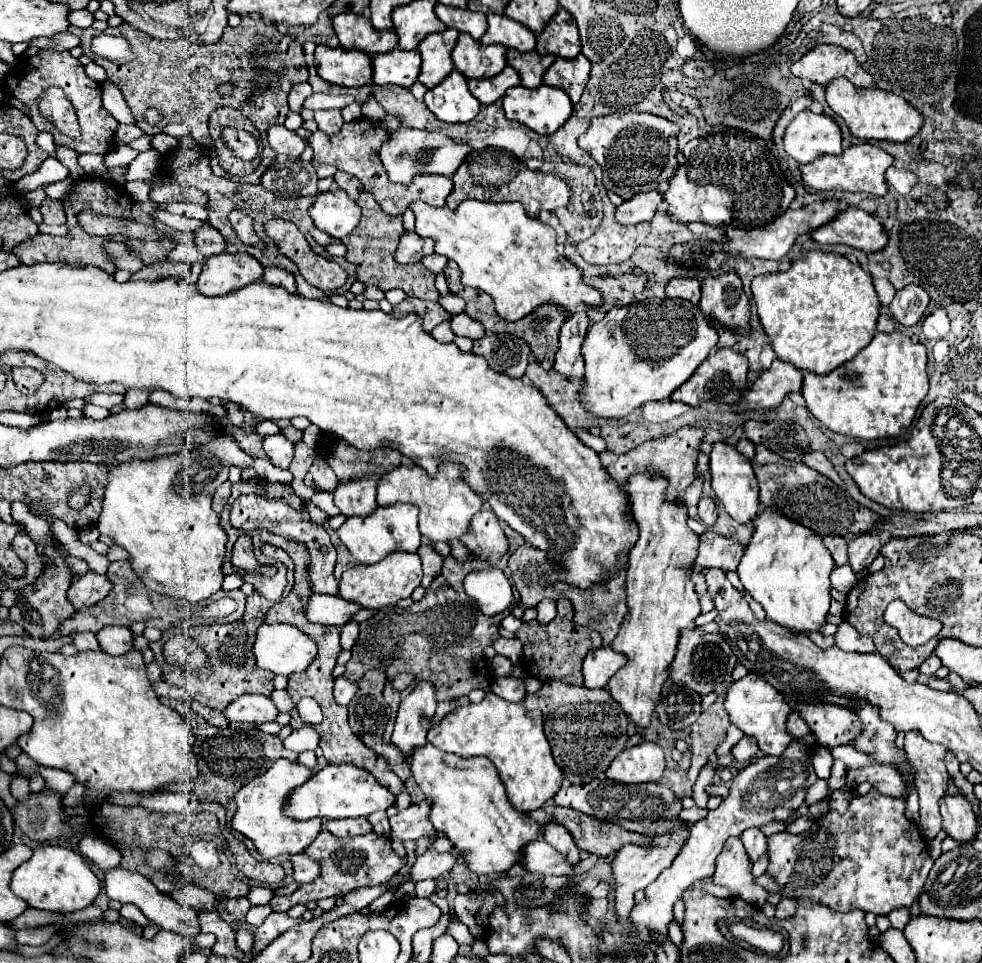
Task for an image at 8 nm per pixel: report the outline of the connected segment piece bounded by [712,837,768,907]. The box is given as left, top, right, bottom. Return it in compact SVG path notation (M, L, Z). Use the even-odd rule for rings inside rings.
M730 837L726 841L722 853L716 859L716 873L714 873L712 881L716 885L726 887L734 897L740 897L740 899L744 899L744 901L748 901L748 903L752 903L756 907L762 907L768 901L768 893L762 887L756 885L756 879L752 875L752 861L748 861L748 853L746 853L746 849L744 849L744 845L742 845L742 841L738 837Z

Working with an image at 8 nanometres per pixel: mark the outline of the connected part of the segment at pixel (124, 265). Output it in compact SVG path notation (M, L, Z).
M108 239L108 241L104 241L104 245L106 245L108 257L112 257L112 261L118 269L128 269L128 271L134 273L144 265L140 259L136 259L136 253L126 243Z

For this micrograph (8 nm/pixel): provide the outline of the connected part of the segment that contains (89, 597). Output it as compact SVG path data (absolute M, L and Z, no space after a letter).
M88 571L84 577L80 577L78 581L74 581L70 585L70 603L74 605L76 611L84 609L84 607L90 607L90 605L96 605L98 601L102 601L108 591L110 591L112 583L108 581L106 575L96 575L92 571Z

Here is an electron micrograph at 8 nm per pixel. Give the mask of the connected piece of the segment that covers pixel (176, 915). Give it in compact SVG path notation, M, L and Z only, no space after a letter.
M122 867L114 869L114 871L106 871L106 893L110 899L120 901L120 903L134 903L140 907L140 911L152 921L156 923L160 929L164 931L172 931L172 933L180 933L180 937L196 937L200 933L200 925L198 925L198 913L194 909L188 909L180 903L176 903L174 899L170 899L168 895L160 893L146 877L138 875L138 873L130 873L124 871Z

